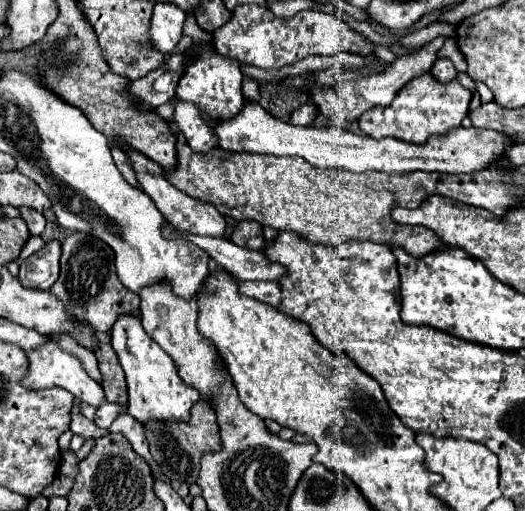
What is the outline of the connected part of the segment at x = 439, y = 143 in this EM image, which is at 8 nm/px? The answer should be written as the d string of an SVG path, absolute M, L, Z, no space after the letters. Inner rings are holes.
M247 101L243 109L217 123L211 123L213 133L219 139L219 147L225 151L249 151L249 153L267 153L267 155L299 155L315 167L341 167L347 171L385 171L385 173L413 173L413 171L441 171L441 173L475 173L489 167L499 155L505 153L509 141L489 129L475 127L457 127L447 135L433 135L423 145L411 145L393 137L373 139L367 135L355 135L347 129L337 127L295 127L285 123L271 113L267 113L259 103Z

